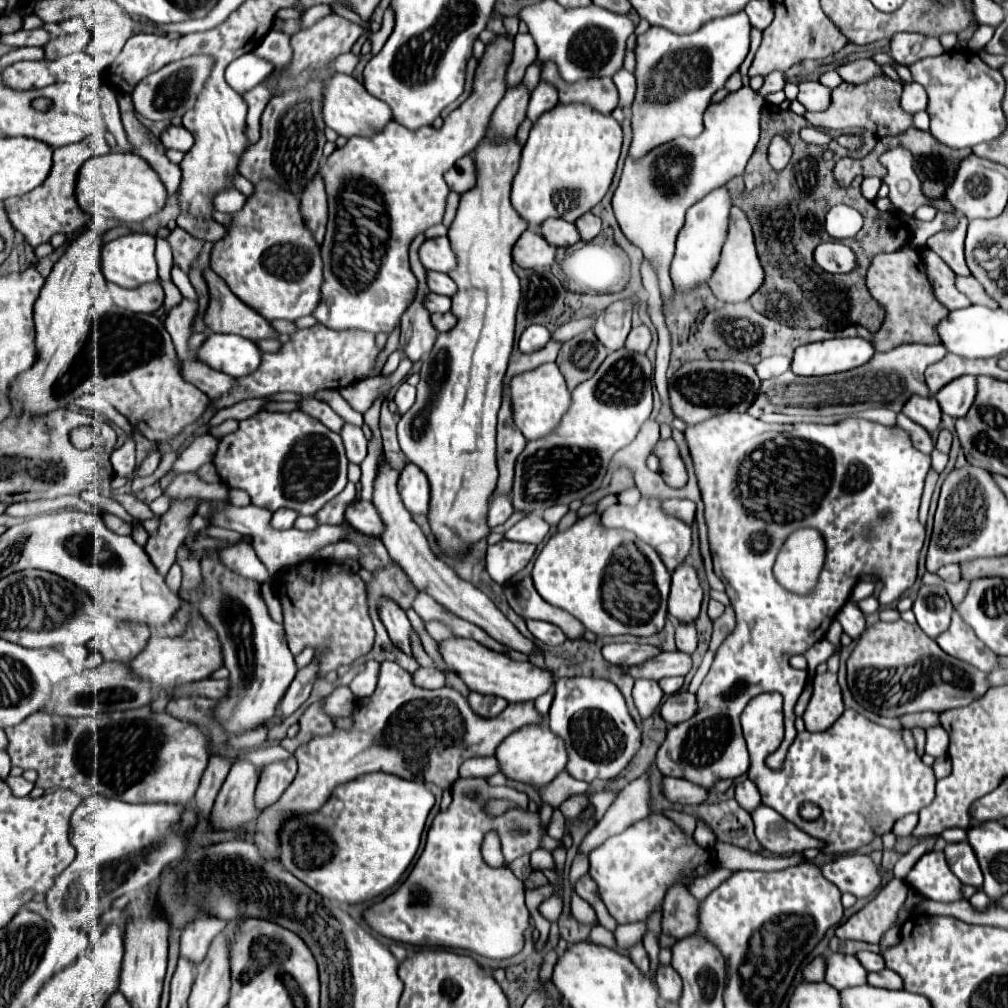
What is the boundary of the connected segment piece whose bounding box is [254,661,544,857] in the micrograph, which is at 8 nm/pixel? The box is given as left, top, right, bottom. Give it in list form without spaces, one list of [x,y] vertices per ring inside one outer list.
[[[384,661],[380,665],[376,691],[370,697],[358,699],[352,709],[352,727],[334,729],[330,735],[314,735],[294,751],[298,775],[282,797],[258,817],[256,829],[260,829],[260,833],[256,833],[254,843],[264,857],[276,857],[276,841],[272,841],[272,833],[280,829],[280,821],[284,821],[288,813],[320,809],[336,785],[366,773],[384,771],[412,781],[432,781],[442,789],[450,789],[458,779],[458,767],[470,757],[494,755],[498,745],[522,727],[522,715],[524,725],[544,721],[532,701],[524,705],[510,703],[492,719],[480,717],[456,689],[442,687],[430,691],[416,687],[412,685],[412,675],[408,671],[394,661]]]

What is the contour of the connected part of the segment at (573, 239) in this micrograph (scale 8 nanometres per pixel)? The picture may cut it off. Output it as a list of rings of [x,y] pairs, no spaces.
[[[548,219],[542,225],[544,239],[552,243],[580,243],[580,233],[576,231],[574,223],[568,223],[564,219]]]

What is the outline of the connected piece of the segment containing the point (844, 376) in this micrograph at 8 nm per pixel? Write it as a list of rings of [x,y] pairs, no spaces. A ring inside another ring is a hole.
[[[908,343],[900,345],[888,353],[876,353],[868,365],[862,365],[860,369],[852,369],[848,373],[838,373],[832,377],[796,377],[792,371],[788,371],[784,377],[776,379],[766,379],[762,381],[762,391],[760,397],[754,401],[754,405],[748,409],[752,417],[760,417],[764,413],[786,413],[786,415],[796,415],[796,417],[786,417],[778,415],[778,423],[800,423],[802,417],[798,415],[852,415],[858,413],[856,417],[868,419],[886,427],[898,425],[904,429],[912,445],[922,451],[922,453],[932,453],[934,443],[932,437],[920,429],[914,421],[910,421],[904,413],[902,407],[912,395],[928,397],[928,389],[924,383],[924,371],[928,365],[938,363],[940,359],[946,357],[946,347],[944,345],[920,345],[920,343]],[[874,407],[886,407],[886,409],[874,409]],[[898,415],[898,419],[896,419]]]

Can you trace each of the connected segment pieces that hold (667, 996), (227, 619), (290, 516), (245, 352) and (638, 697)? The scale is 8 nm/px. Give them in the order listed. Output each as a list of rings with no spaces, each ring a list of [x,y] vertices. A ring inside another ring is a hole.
[[[658,965],[656,985],[658,985],[660,997],[664,1001],[678,1001],[680,999],[680,975],[670,965]]]
[[[218,551],[204,553],[200,559],[200,569],[200,587],[180,589],[178,595],[188,601],[204,617],[204,621],[208,621],[222,643],[224,665],[230,671],[234,689],[232,697],[218,705],[216,717],[230,733],[254,729],[272,719],[278,701],[298,673],[294,655],[286,643],[284,625],[272,621],[260,593],[260,583],[228,569],[220,561]]]
[[[278,509],[272,515],[272,525],[276,525],[276,529],[290,529],[290,527],[294,527],[296,517],[298,517],[298,513],[292,509]]]
[[[212,333],[200,347],[200,361],[236,379],[252,375],[260,367],[260,359],[260,347],[254,341],[236,335]]]
[[[636,679],[632,695],[634,695],[634,703],[642,719],[650,717],[652,711],[662,703],[662,697],[664,697],[658,681],[650,681],[650,679]]]

